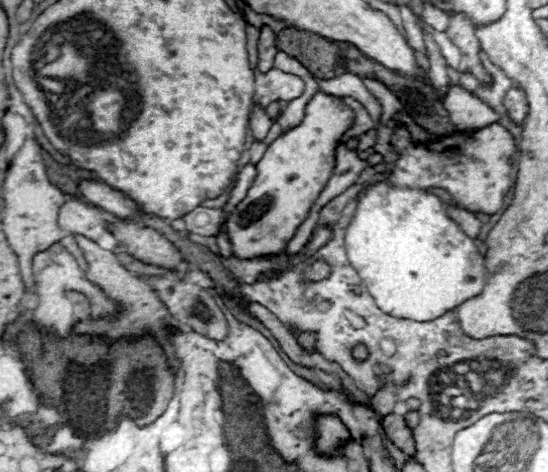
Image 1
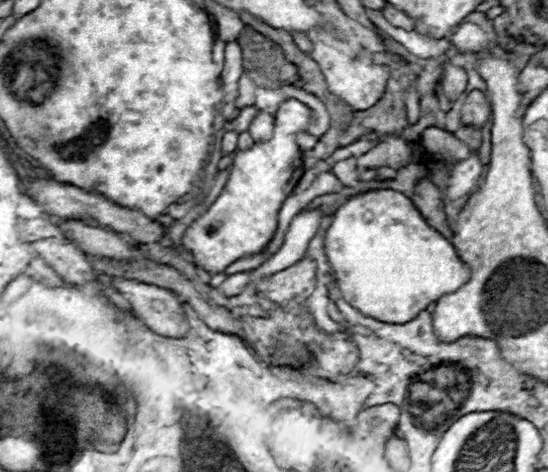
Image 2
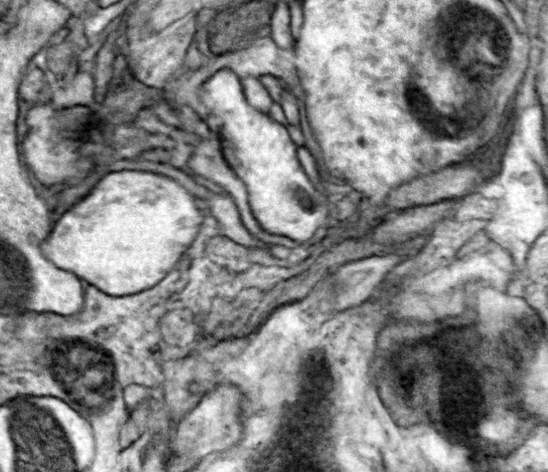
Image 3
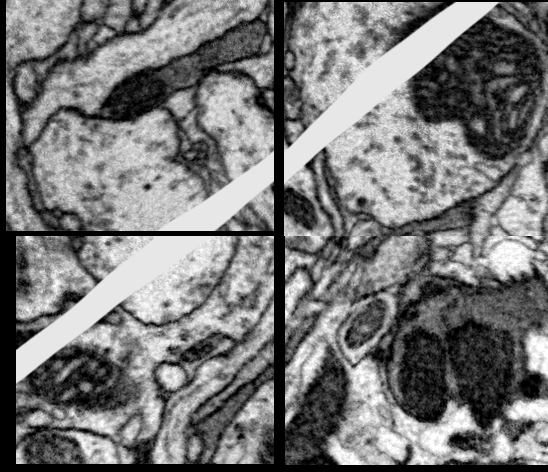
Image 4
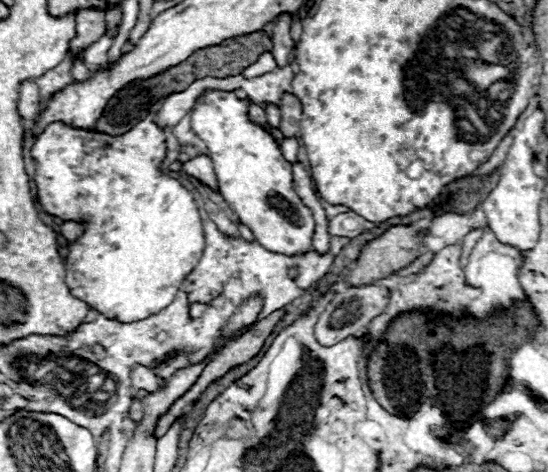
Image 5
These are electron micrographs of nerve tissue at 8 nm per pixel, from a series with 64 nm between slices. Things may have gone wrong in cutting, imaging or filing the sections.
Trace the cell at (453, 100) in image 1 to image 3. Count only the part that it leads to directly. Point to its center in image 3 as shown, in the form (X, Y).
(79, 91)

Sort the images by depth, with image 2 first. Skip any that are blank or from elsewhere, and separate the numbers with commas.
2, 3, 1, 5, 4

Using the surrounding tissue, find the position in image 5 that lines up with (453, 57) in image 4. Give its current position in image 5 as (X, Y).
(435, 40)

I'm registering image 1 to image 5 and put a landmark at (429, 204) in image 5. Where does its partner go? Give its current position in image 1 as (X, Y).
(118, 204)

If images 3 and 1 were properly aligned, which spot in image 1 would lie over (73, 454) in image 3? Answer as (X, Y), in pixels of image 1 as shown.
(472, 469)

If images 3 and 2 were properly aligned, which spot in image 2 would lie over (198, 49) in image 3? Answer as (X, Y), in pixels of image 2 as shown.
(312, 77)

